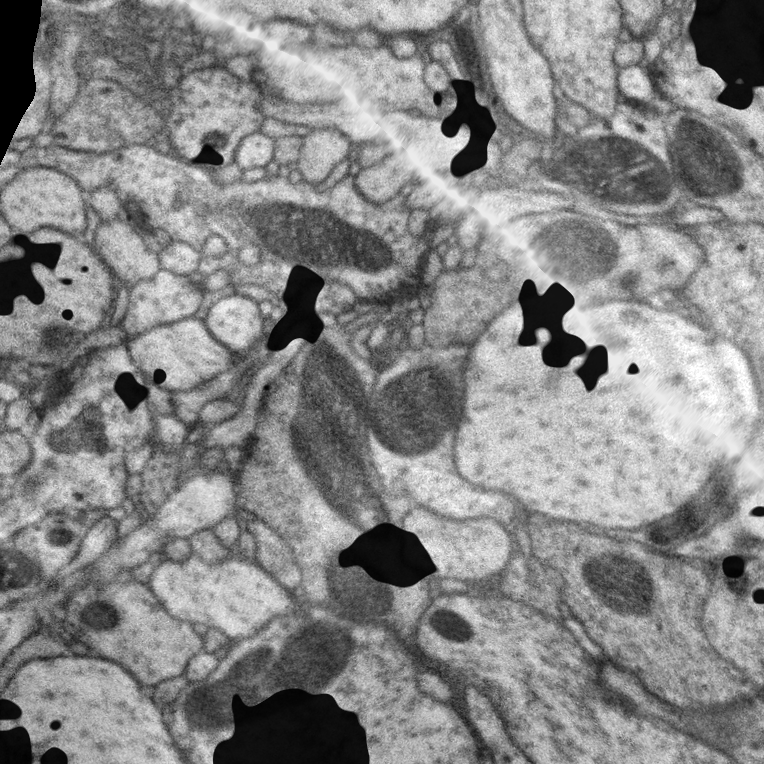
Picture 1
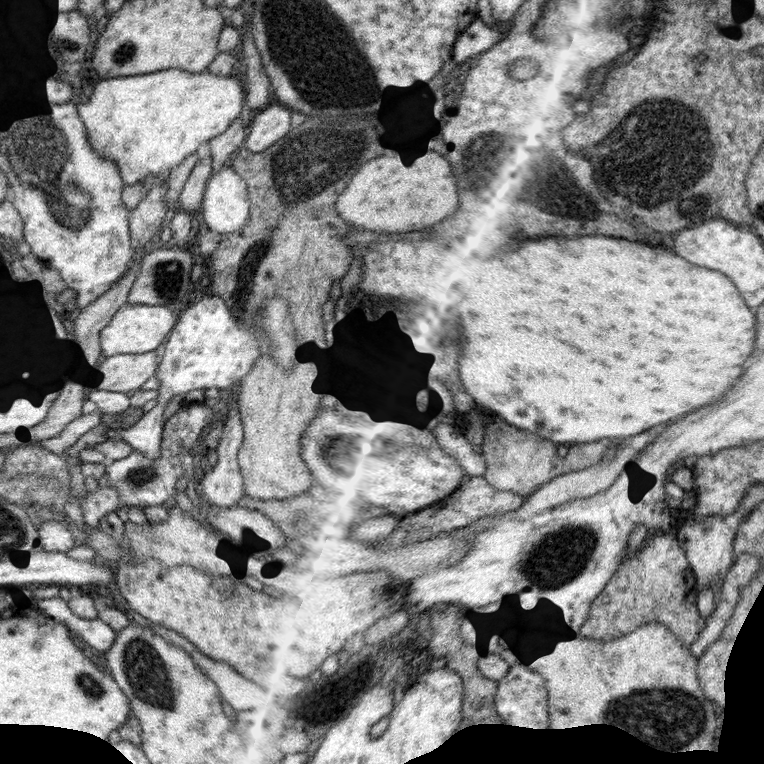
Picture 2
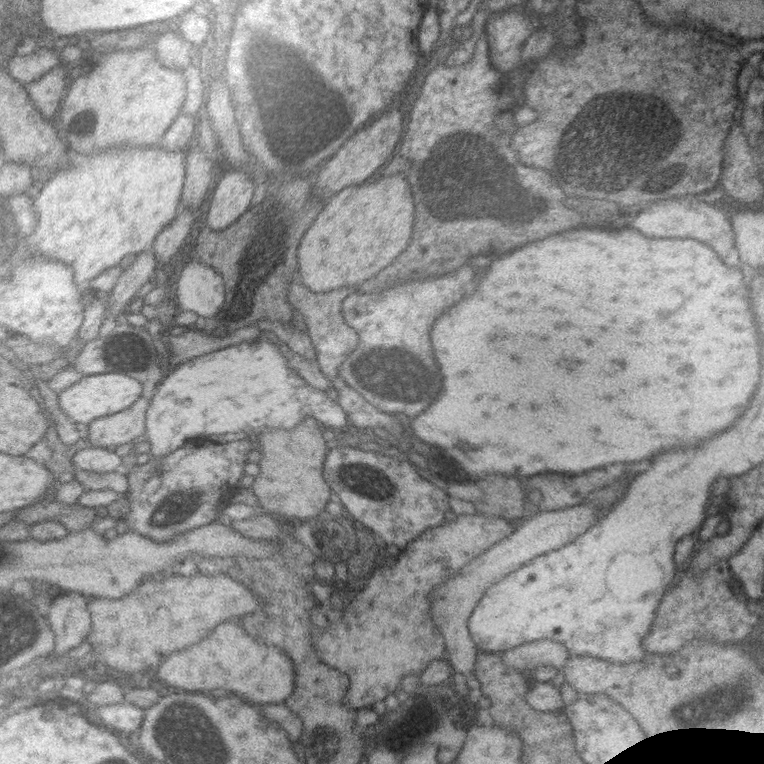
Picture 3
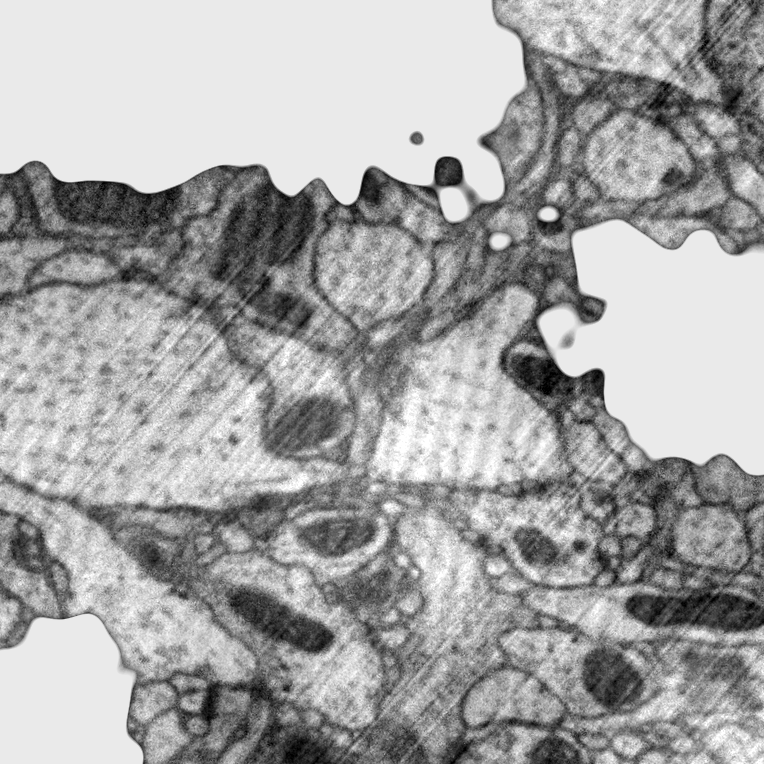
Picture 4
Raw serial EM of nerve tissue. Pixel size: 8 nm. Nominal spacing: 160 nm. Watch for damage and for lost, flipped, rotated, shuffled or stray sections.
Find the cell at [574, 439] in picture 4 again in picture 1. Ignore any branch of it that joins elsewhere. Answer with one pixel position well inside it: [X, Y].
[123, 249]

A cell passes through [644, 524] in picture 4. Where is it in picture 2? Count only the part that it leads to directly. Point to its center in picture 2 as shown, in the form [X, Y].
[107, 402]

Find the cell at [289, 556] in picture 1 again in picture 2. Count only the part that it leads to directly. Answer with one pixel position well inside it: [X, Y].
[271, 125]

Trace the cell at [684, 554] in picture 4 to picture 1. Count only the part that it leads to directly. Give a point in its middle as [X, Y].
[40, 196]

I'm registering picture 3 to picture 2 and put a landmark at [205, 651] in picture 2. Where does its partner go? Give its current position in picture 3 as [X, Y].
[259, 696]

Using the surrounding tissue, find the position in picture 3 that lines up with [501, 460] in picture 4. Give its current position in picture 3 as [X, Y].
[222, 416]

